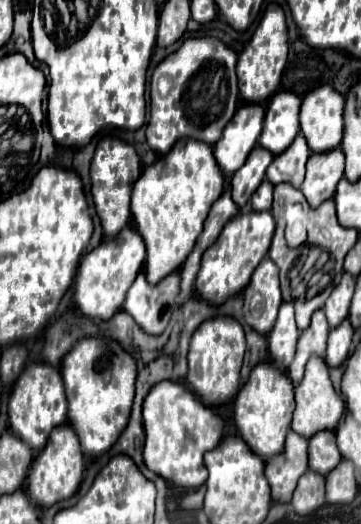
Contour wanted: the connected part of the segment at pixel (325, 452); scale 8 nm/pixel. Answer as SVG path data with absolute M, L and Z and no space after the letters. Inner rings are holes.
M321 430L309 440L309 468L327 474L341 460L341 454L335 444L335 434L331 430Z

